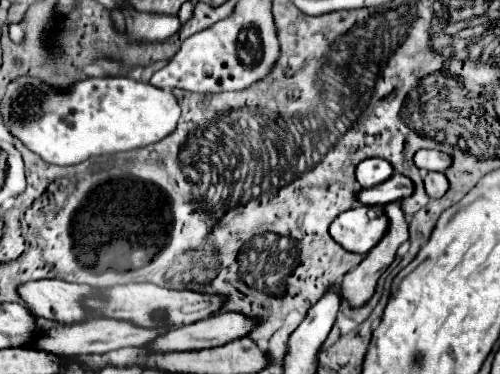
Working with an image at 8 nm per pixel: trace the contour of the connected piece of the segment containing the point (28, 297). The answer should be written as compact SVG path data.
M58 279L28 281L22 283L16 291L22 299L22 305L26 305L34 317L58 323L76 323L86 319L88 315L82 307L82 301L94 293L94 289L88 285Z

